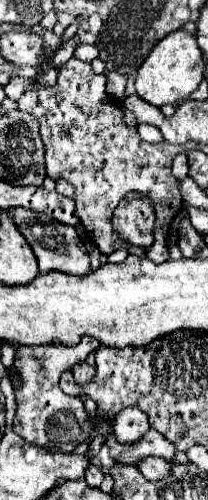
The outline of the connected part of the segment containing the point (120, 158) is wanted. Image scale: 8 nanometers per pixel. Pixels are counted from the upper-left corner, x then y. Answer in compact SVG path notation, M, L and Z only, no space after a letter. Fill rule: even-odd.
M75 56L59 70L55 86L39 86L27 90L17 106L23 112L33 114L41 126L41 138L45 144L47 176L51 180L67 180L77 192L77 216L101 254L111 254L119 246L135 256L145 256L153 262L165 262L169 258L167 234L169 224L181 210L179 180L171 174L171 162L175 154L185 152L185 146L169 142L149 144L139 138L137 128L127 126L123 118L121 102L115 102L107 90L107 78L95 74L89 62L81 62ZM129 192L149 196L157 212L155 244L151 248L137 248L123 242L111 228L111 216L115 206Z

